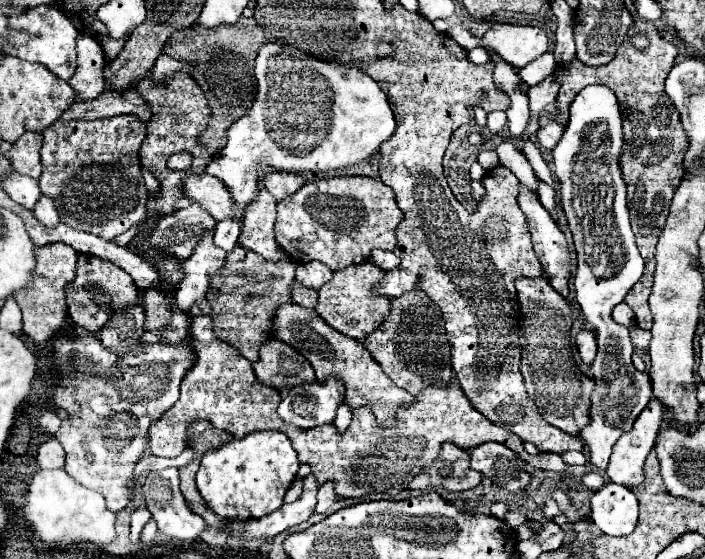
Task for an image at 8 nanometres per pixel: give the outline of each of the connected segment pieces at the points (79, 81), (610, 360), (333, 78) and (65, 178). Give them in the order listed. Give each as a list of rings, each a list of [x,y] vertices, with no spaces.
[[[78,34],[76,38],[78,50],[78,68],[68,84],[78,92],[78,100],[92,100],[104,92],[104,54],[100,44],[90,34]]]
[[[600,84],[586,86],[576,94],[568,114],[568,132],[554,150],[554,176],[560,182],[560,204],[568,216],[568,226],[574,234],[578,252],[574,276],[576,300],[598,340],[598,354],[590,366],[596,382],[590,408],[592,422],[584,428],[582,438],[590,450],[590,462],[598,470],[604,470],[614,442],[622,432],[632,428],[634,420],[652,398],[648,374],[638,372],[630,360],[634,346],[628,328],[612,318],[612,308],[620,304],[628,290],[640,280],[644,260],[636,248],[626,206],[626,182],[620,168],[624,126],[616,94]]]
[[[292,48],[292,56],[296,56],[296,60],[304,60],[304,68],[312,72],[312,88],[308,88],[308,92],[300,92],[302,100],[272,100],[268,92],[258,92],[252,108],[242,118],[238,118],[228,130],[226,148],[206,168],[208,174],[218,176],[230,188],[232,198],[238,202],[232,220],[218,222],[213,238],[215,245],[227,253],[230,253],[238,242],[240,235],[238,230],[241,233],[241,209],[256,198],[256,192],[260,192],[264,174],[308,172],[308,170],[310,172],[332,172],[332,170],[350,168],[374,156],[380,150],[380,144],[388,142],[396,130],[396,120],[390,108],[390,102],[386,100],[386,94],[382,92],[382,88],[370,76],[366,76],[358,68],[326,64],[322,60],[312,58],[310,54],[304,54],[300,48]]]
[[[122,114],[104,120],[56,120],[44,132],[42,144],[42,174],[40,190],[46,196],[52,196],[60,220],[70,228],[96,234],[104,240],[114,240],[134,224],[146,218],[146,200],[148,192],[144,186],[140,165],[140,144],[146,138],[146,124],[132,114]]]

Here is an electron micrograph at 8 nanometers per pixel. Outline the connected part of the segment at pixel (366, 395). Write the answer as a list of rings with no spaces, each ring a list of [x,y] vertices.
[[[298,304],[280,306],[276,312],[274,332],[276,338],[286,344],[292,344],[292,348],[296,348],[304,358],[308,358],[320,382],[328,376],[338,376],[344,384],[344,404],[350,408],[350,412],[364,406],[376,416],[376,422],[380,422],[382,428],[388,428],[388,424],[396,424],[396,412],[400,412],[400,408],[412,406],[416,400],[414,396],[392,384],[392,380],[382,372],[380,364],[376,364],[376,360],[358,340],[336,332],[328,322],[322,320],[322,316],[318,316],[310,308],[302,308]]]

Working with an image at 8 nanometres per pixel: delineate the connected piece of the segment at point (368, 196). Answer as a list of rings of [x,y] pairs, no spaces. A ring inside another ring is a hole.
[[[342,176],[306,182],[296,194],[278,202],[276,242],[294,262],[318,260],[332,272],[368,260],[372,250],[394,250],[402,212],[390,186],[368,176]]]

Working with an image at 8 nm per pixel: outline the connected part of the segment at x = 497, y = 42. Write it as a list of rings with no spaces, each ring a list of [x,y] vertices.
[[[494,22],[488,32],[478,38],[478,44],[496,52],[514,68],[522,68],[548,52],[548,34],[538,26]]]

